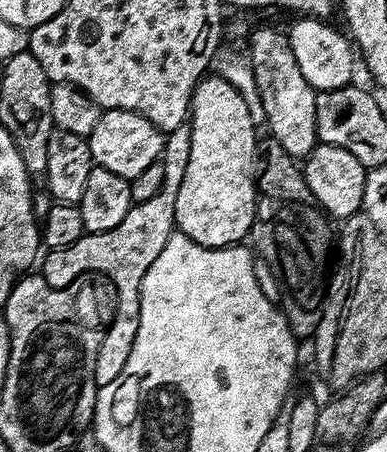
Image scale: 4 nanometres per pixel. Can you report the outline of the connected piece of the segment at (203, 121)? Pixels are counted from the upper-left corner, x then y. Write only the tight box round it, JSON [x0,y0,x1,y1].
[175,73,259,247]

